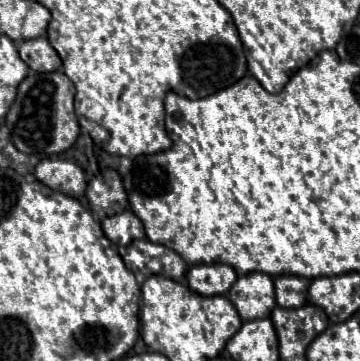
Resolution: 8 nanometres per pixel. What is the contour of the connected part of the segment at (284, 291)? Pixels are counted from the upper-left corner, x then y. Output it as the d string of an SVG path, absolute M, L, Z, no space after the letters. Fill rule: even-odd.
M276 276L274 286L280 308L300 308L306 304L310 280L300 276Z

